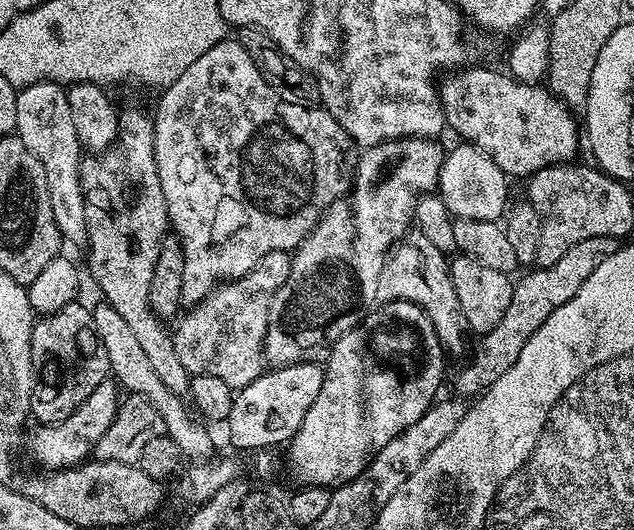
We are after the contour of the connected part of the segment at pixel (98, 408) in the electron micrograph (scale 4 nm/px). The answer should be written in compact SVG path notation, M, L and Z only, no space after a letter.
M110 381L96 385L93 393L79 405L72 417L59 423L39 426L39 431L30 439L30 455L42 466L39 468L56 471L89 460L94 446L100 441L100 437L104 437L104 429L112 425L114 414L118 412L120 394L117 390L119 388Z

